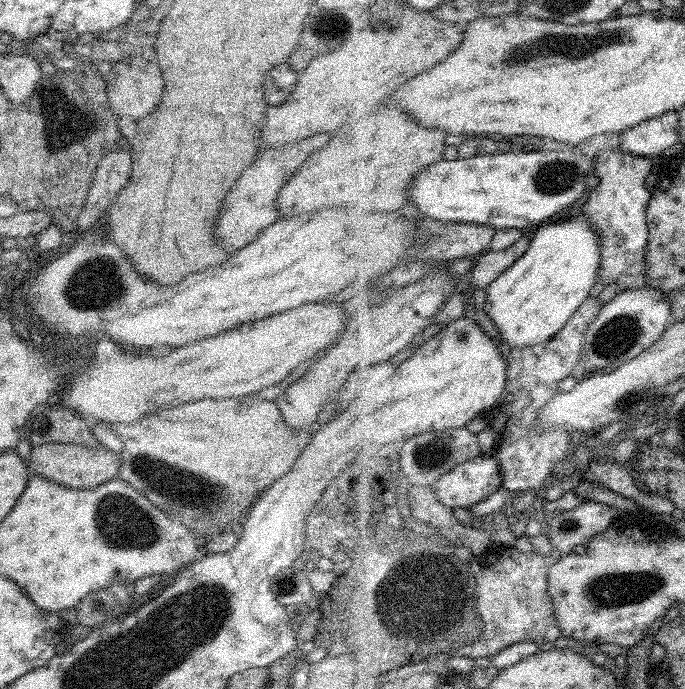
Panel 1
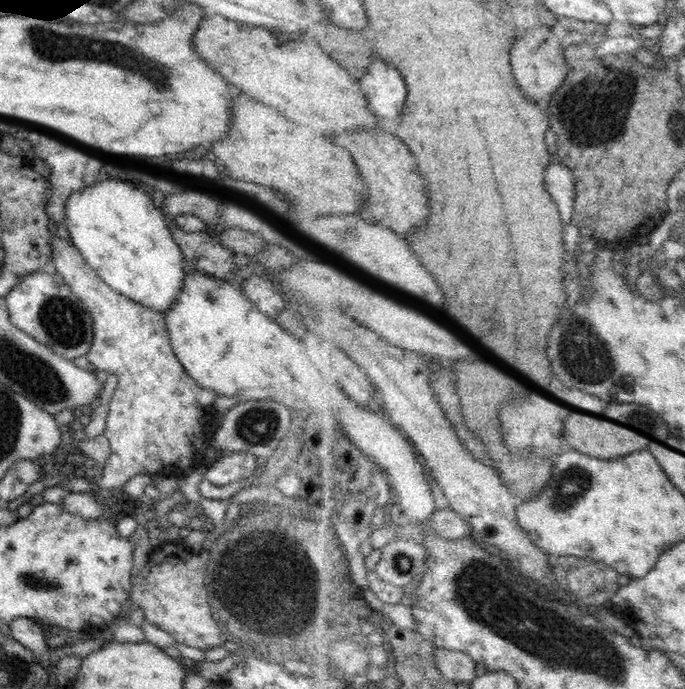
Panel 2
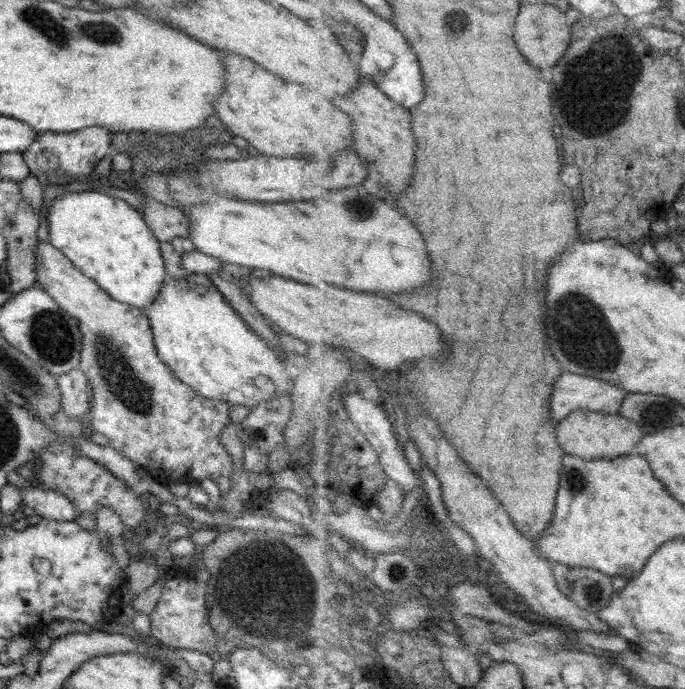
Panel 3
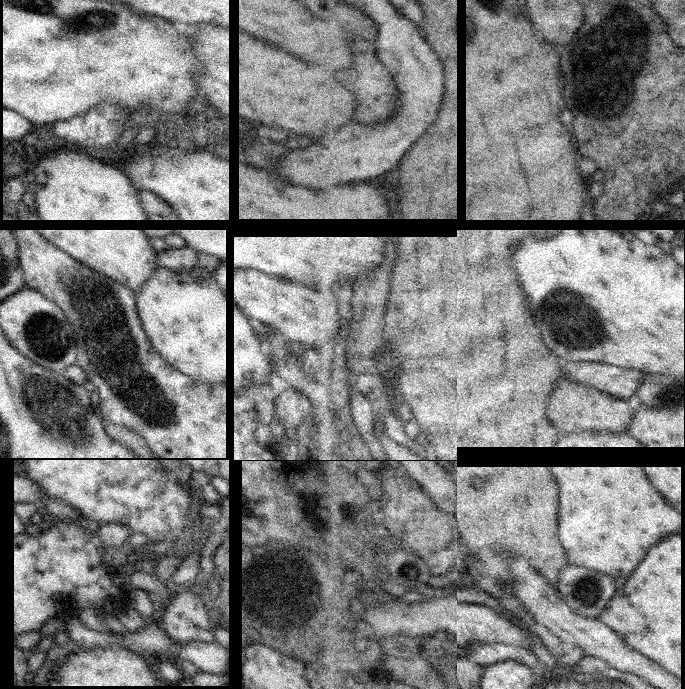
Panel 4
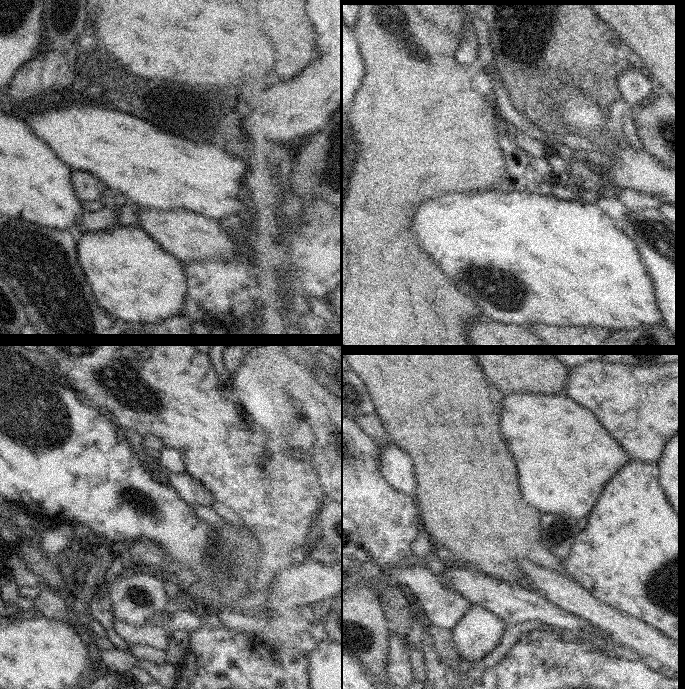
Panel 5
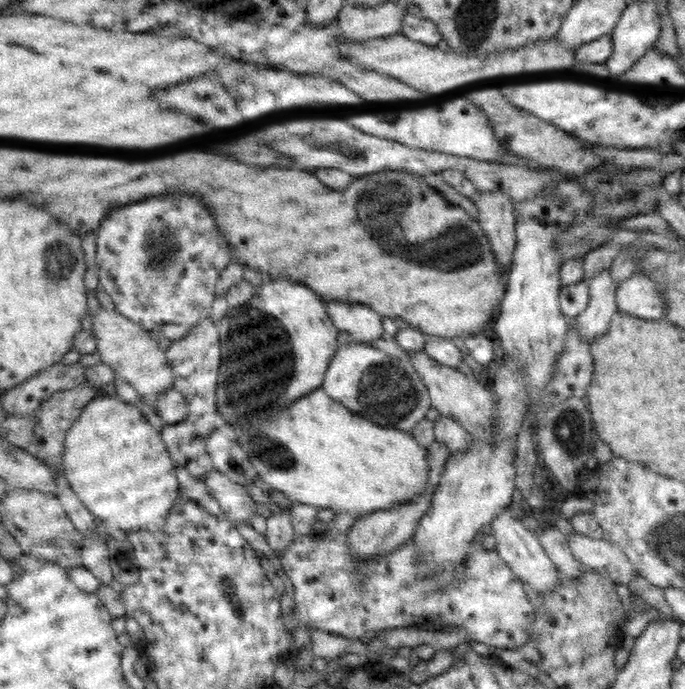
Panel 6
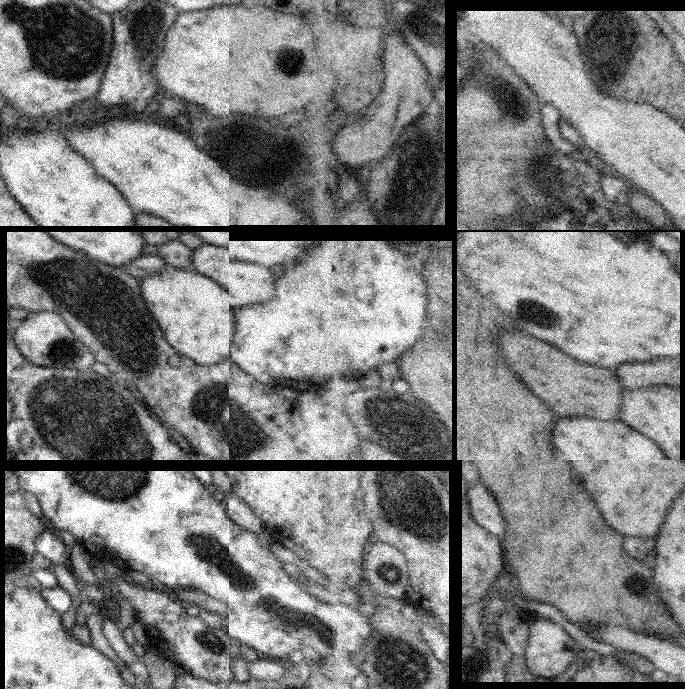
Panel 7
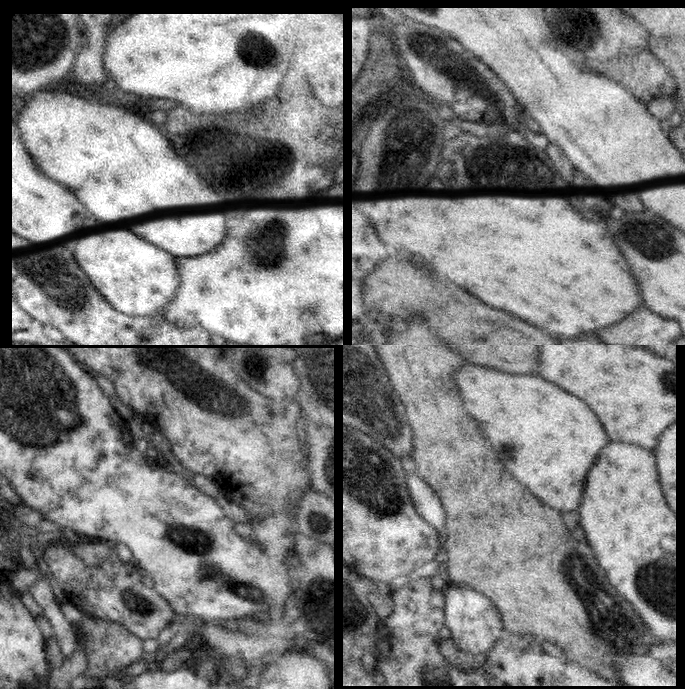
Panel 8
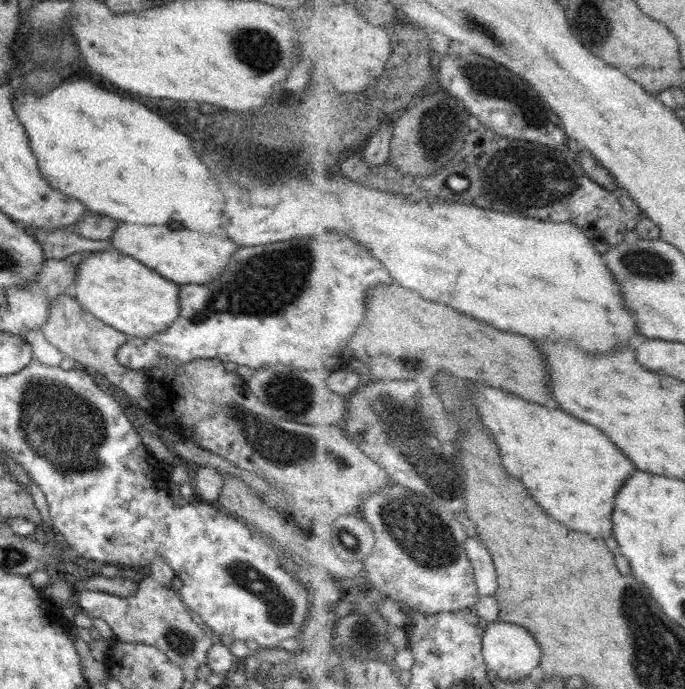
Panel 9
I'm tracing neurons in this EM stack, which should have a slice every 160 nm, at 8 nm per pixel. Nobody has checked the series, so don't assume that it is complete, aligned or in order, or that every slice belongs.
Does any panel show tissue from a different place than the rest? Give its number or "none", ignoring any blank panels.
6

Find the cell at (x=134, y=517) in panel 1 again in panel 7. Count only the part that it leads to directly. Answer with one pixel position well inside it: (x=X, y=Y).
(x=634, y=470)

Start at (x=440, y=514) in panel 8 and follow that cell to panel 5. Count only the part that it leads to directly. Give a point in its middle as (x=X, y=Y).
(x=397, y=465)

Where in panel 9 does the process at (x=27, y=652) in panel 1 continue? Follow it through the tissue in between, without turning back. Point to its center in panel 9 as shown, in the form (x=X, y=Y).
(x=657, y=530)

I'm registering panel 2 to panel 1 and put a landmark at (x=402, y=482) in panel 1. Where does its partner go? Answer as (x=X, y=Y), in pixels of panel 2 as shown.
(x=287, y=461)

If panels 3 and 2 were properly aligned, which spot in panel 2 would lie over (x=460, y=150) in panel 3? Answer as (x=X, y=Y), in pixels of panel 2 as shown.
(x=452, y=169)

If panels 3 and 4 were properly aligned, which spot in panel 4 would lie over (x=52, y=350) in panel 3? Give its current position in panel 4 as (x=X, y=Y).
(x=49, y=348)

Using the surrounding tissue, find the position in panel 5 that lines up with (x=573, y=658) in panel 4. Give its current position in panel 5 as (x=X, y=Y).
(x=537, y=610)

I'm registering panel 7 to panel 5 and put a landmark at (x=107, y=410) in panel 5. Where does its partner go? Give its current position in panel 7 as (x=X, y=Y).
(x=181, y=443)

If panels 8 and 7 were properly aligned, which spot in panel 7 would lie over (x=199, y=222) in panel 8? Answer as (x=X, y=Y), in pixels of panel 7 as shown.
(x=235, y=268)

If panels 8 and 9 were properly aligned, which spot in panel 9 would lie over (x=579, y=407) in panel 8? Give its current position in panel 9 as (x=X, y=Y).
(x=622, y=448)

